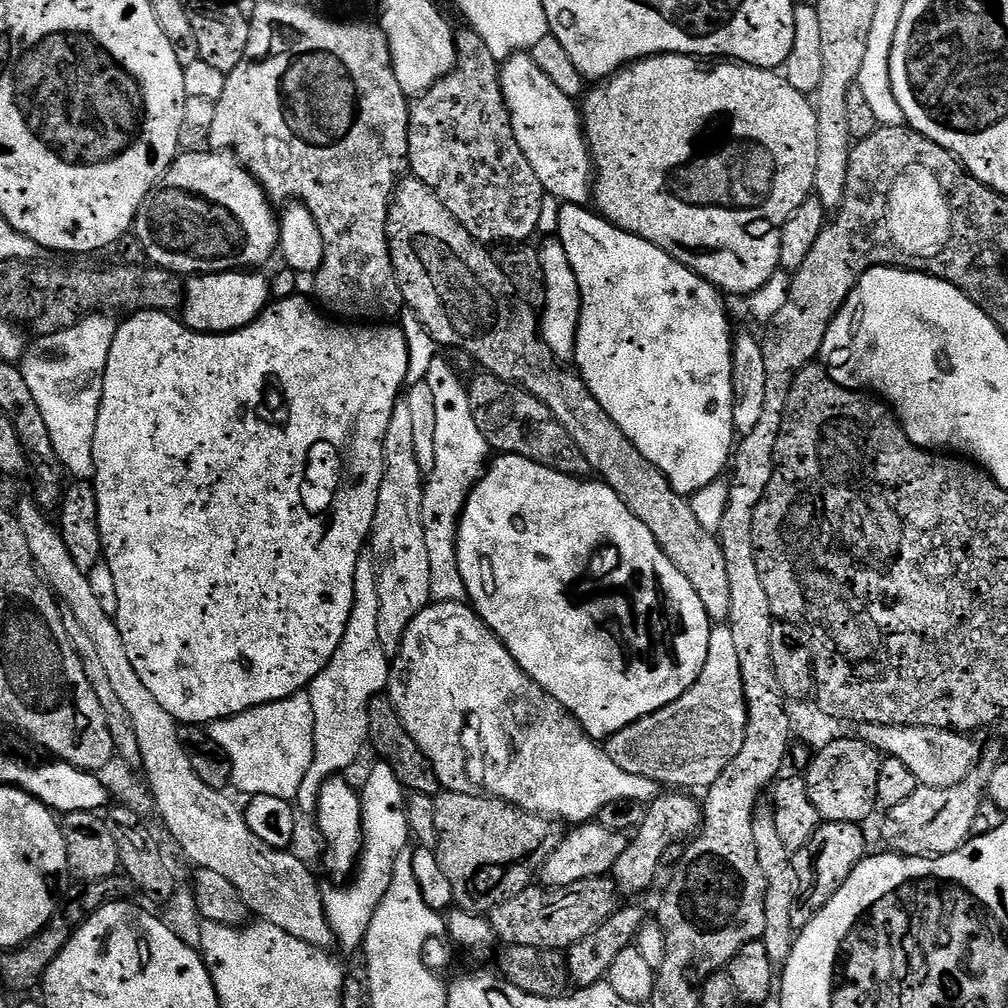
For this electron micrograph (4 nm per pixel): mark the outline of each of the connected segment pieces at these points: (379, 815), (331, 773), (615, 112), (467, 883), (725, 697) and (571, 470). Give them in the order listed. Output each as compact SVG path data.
M376 762L376 765L368 772L368 777L364 780L364 788L359 789L360 805L362 806L362 814L364 815L364 850L360 853L360 862L356 866L354 879L345 888L336 888L333 892L330 890L324 892L324 909L328 915L333 929L341 930L344 928L344 936L342 932L342 944L348 948L359 949L364 942L364 936L368 932L370 922L374 918L375 911L378 910L379 904L386 897L387 890L390 889L391 879L394 878L395 863L402 850L409 847L410 831L408 824L408 799L406 789L398 782L398 778L394 778L394 770L390 770L390 766L383 762Z
M360 559L354 574L354 606L350 610L350 622L346 622L346 634L334 658L314 677L307 689L314 706L314 758L295 803L299 811L315 813L320 791L328 780L344 771L360 756L368 744L368 708L388 687L390 656L385 652L378 634L378 582L376 565Z
M647 56L644 60L636 60L632 64L627 64L625 68L621 68L620 71L609 76L607 80L599 81L595 86L589 87L582 100L582 119L584 137L588 140L588 152L592 155L594 169L594 208L599 215L603 216L605 220L609 220L614 226L666 250L666 254L670 254L678 262L685 264L690 271L696 272L703 280L708 280L715 288L720 289L721 293L727 294L729 297L732 295L747 298L752 295L754 290L766 286L768 279L780 268L782 226L786 226L786 222L792 217L794 210L798 210L798 206L802 206L802 202L806 202L813 195L814 170L818 170L818 114L816 113L816 105L805 93L794 90L794 86L790 86L787 75L771 68L755 68L739 62L705 62L694 56Z
M444 790L435 797L434 808L437 811L438 834L434 859L442 866L442 874L446 874L450 882L455 907L462 912L491 913L502 902L529 888L562 839L561 825L555 819L536 816L491 796L471 796Z
M718 624L712 629L706 662L694 686L682 698L618 730L608 737L603 749L610 762L622 766L626 774L641 775L659 785L670 784L682 790L707 790L742 750L747 725L734 634L729 625Z
M479 375L473 378L472 384L470 380L467 390L470 410L474 410L474 422L478 422L478 430L482 430L489 449L533 460L567 476L584 478L589 475L590 469L582 450L578 450L574 438L566 434L546 405L515 384L507 384L496 376Z

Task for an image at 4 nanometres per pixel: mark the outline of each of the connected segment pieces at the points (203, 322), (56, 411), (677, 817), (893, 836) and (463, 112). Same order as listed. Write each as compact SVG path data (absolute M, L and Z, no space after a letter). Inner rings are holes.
M252 270L193 275L184 290L182 323L192 332L201 334L236 332L248 324L253 324L270 303L268 280L264 276L256 275L260 274Z
M108 314L85 316L79 324L70 330L55 332L52 336L43 337L42 344L48 352L56 356L25 355L22 371L26 378L26 386L30 386L30 394L34 394L34 402L38 402L38 410L42 410L42 418L46 418L46 427L50 429L50 442L54 442L54 450L62 462L67 475L72 478L88 478L93 475L92 466L92 425L98 418L98 410L102 402L102 386L106 362L110 358L110 346L114 342L117 321Z
M680 790L673 791L672 794L673 796L659 795L651 804L647 805L648 813L642 826L635 829L622 858L618 858L618 862L612 867L611 879L616 881L616 887L623 895L625 892L628 896L636 896L639 892L646 891L655 882L656 875L660 872L660 859L675 844L683 845L685 842L691 841L700 831L701 801L692 797L695 795L685 794Z
M973 774L949 788L918 787L906 802L887 809L883 847L902 856L945 856L956 852L972 836L974 818L982 813L980 799L983 801L985 796L986 780L980 774Z
M464 26L461 32L459 29L455 33L455 37L456 64L452 67L452 72L443 76L430 91L415 97L408 110L408 163L411 175L415 179L421 180L426 186L430 186L430 190L434 190L434 194L442 202L442 206L446 206L446 210L450 210L450 214L454 214L454 218L472 235L477 244L503 246L531 241L533 239L531 236L537 235L538 232L538 218L542 214L542 202L546 193L538 182L538 174L534 174L534 166L530 166L530 162L526 162L526 158L522 154L522 146L518 146L518 138L514 138L510 114L500 85L500 64L494 58L494 54L490 54L486 42L482 42L482 38L472 27Z

